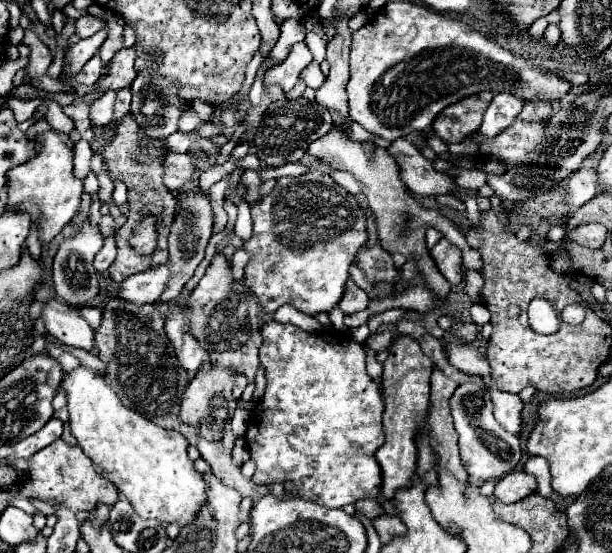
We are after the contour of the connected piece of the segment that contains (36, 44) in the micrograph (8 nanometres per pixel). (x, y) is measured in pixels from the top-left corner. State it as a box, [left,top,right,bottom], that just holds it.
[19,17,53,77]

